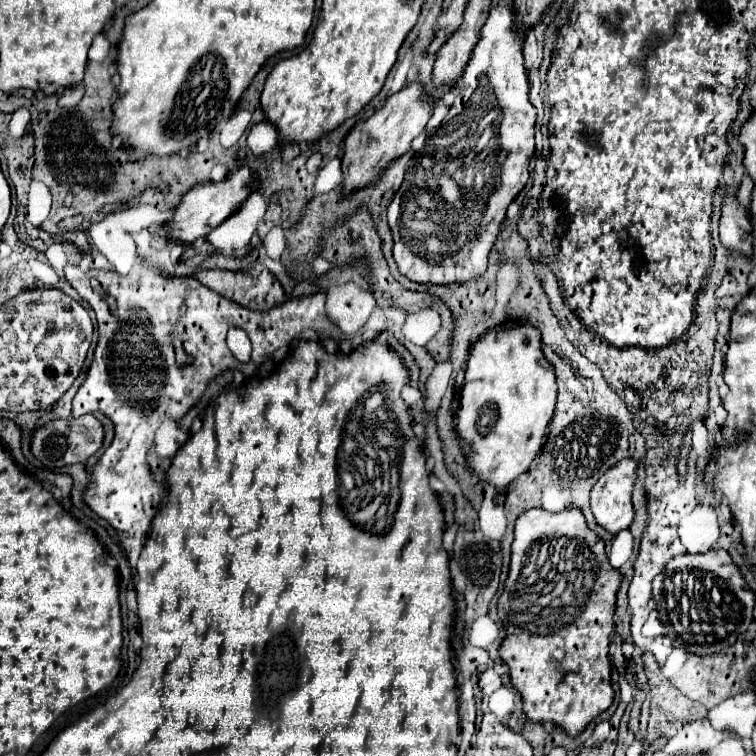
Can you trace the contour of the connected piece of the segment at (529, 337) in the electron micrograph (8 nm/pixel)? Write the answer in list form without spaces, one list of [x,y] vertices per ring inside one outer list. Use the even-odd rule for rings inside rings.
[[[498,325],[488,329],[470,349],[466,363],[464,385],[460,391],[460,407],[456,411],[456,431],[470,447],[466,453],[468,465],[482,481],[494,487],[508,487],[518,475],[522,475],[542,445],[546,443],[546,427],[554,415],[556,403],[556,373],[546,361],[540,345],[540,331],[532,325]]]

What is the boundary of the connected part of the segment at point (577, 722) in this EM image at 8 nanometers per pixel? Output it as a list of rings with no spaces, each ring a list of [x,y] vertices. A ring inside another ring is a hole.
[[[528,509],[516,519],[510,573],[498,601],[498,617],[506,629],[500,657],[510,667],[510,681],[522,695],[524,713],[530,721],[552,721],[562,725],[570,735],[578,735],[592,719],[610,707],[614,691],[610,685],[612,667],[608,649],[620,583],[622,573],[610,565],[604,553],[604,541],[586,525],[586,517],[580,509],[560,513]]]

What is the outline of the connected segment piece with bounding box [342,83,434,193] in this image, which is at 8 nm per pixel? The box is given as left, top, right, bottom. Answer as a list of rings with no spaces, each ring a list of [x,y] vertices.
[[[410,83],[398,93],[390,95],[386,103],[364,123],[358,123],[350,135],[346,137],[346,149],[342,157],[342,173],[344,173],[344,191],[354,191],[370,185],[380,171],[396,157],[404,155],[412,141],[424,131],[426,123],[434,113],[434,103],[426,95],[420,83]]]

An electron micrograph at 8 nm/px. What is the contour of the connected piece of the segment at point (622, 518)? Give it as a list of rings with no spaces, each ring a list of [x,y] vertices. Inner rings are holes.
[[[626,457],[610,467],[590,491],[590,505],[596,523],[614,535],[630,527],[634,519],[632,489],[638,479],[636,471],[638,461]]]

